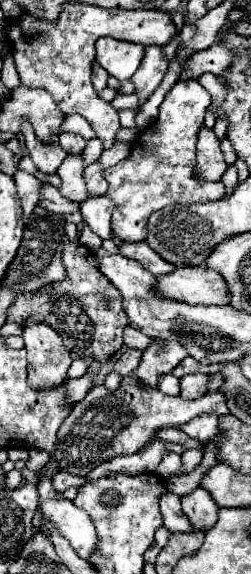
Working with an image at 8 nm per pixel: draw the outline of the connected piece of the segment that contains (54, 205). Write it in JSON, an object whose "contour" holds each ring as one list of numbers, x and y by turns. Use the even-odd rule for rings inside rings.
{"contour":[[42,184,40,186,40,200,38,200,38,206,46,208,48,212,54,212,54,214,68,214,68,212,76,212,80,206,66,200,64,196,60,196,58,188,54,188,52,184]]}

